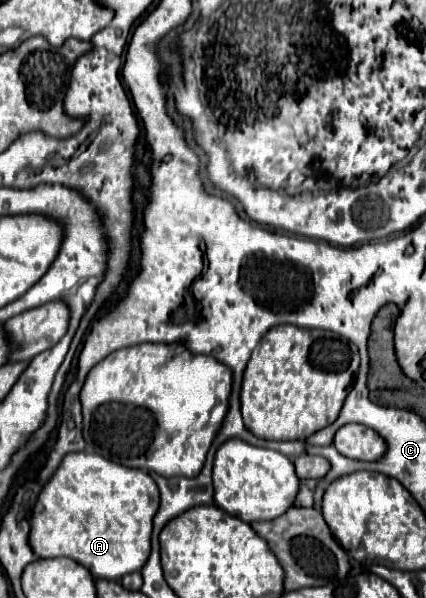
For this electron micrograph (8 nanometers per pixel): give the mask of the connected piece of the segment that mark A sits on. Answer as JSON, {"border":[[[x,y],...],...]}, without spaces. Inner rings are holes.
{"border":[[[70,454],[64,456],[60,468],[38,496],[32,514],[32,550],[38,558],[66,556],[86,566],[94,578],[122,580],[122,576],[140,572],[150,558],[152,550],[152,520],[160,508],[160,490],[154,478],[144,470],[132,470],[106,460],[96,454]]]}

